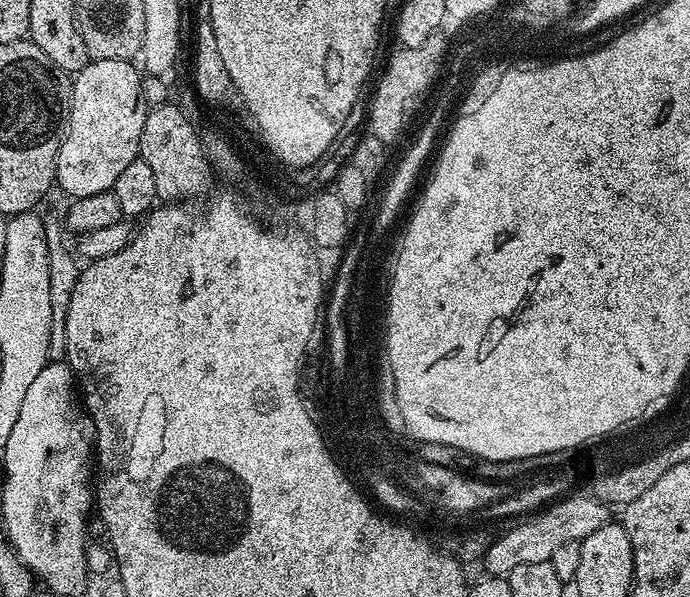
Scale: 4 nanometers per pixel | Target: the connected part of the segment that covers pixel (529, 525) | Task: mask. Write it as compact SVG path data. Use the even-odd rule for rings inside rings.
M578 494L565 495L549 503L543 510L521 519L521 524L514 525L509 532L499 533L495 548L489 556L489 567L497 571L499 576L507 577L514 570L514 566L526 566L526 562L549 562L554 550L558 550L562 542L585 540L587 536L594 534L594 530L610 523L609 505L603 504L591 494L576 495Z

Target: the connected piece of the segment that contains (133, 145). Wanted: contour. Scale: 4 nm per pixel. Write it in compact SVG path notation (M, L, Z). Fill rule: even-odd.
M92 60L75 73L72 80L72 105L56 159L56 184L71 198L81 200L112 191L122 170L126 170L126 166L130 166L130 162L137 160L140 155L142 126L146 122L149 105L144 104L144 84L140 81L142 72L136 66L131 60Z

